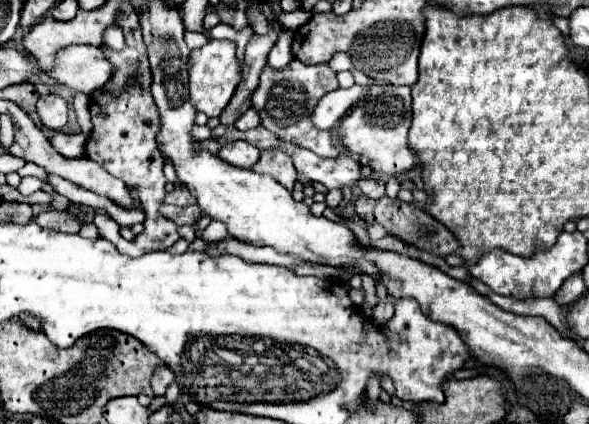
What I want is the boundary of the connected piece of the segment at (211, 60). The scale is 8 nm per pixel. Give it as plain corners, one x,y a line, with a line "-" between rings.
210,40
202,48
192,50
188,60
188,88
192,106
208,118
218,118
240,82
240,66
242,64
236,58
236,44
230,40

